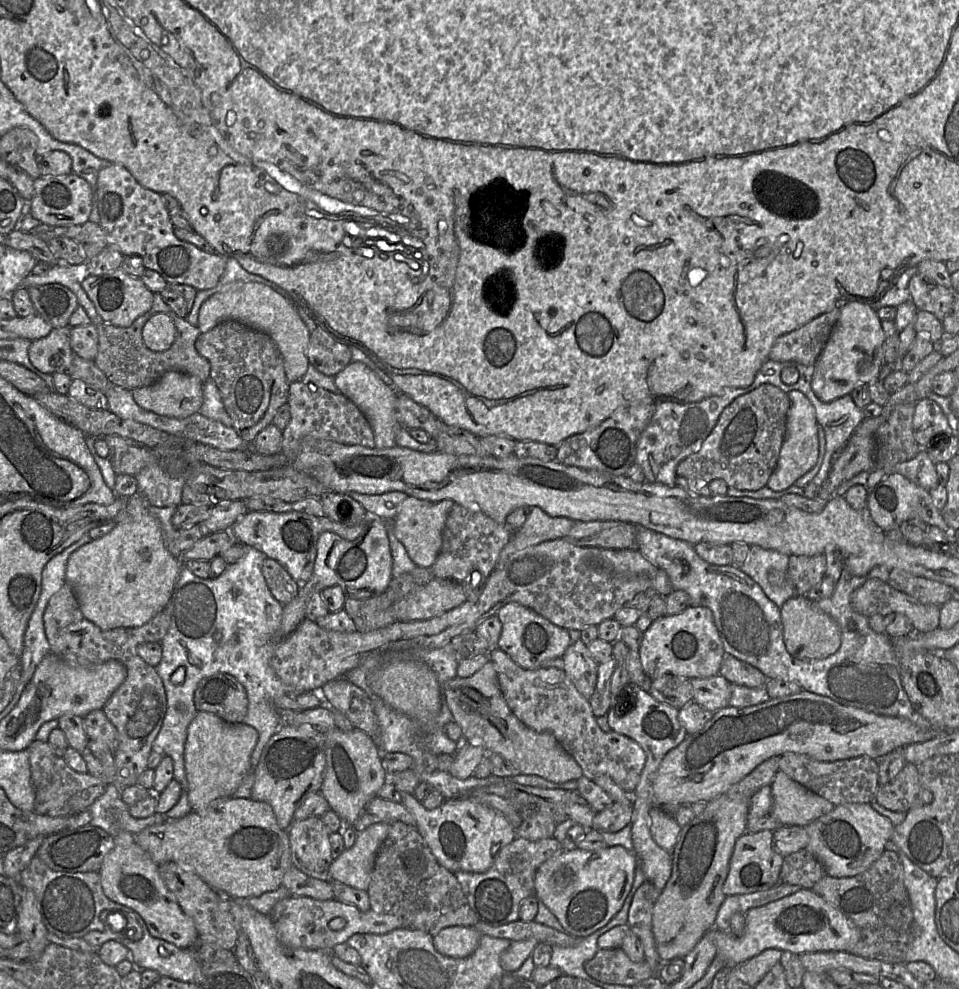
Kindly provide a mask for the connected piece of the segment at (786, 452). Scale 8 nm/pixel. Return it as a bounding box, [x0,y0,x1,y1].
[766,390,819,491]

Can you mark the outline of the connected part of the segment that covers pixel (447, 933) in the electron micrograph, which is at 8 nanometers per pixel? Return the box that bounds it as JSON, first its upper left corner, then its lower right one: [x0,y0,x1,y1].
[433,926,482,958]

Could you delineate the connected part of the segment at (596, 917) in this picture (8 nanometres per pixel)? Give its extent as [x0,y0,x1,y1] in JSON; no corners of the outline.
[535,846,638,937]

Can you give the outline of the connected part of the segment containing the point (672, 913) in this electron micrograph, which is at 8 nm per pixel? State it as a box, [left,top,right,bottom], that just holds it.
[652,756,780,962]

